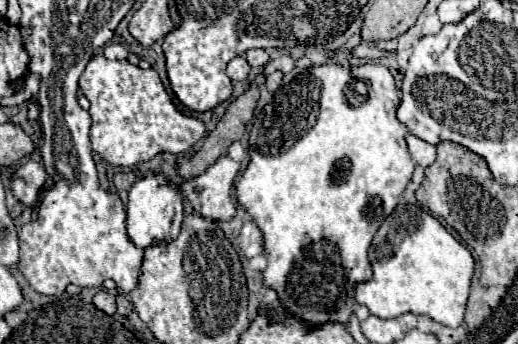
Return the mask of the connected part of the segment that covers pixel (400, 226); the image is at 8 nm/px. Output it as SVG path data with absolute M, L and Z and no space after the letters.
M401 202L377 232L377 256L373 256L373 278L371 282L355 286L355 300L359 304L365 304L371 314L379 318L395 318L405 312L411 312L417 316L425 314L443 326L457 328L465 316L473 272L475 260L465 244L453 238L453 234L423 206Z

